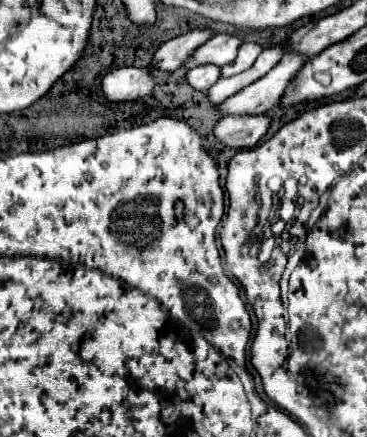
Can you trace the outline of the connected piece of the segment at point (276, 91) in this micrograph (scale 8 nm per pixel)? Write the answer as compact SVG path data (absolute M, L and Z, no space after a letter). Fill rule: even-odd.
M286 54L266 76L246 86L244 90L230 96L218 108L224 114L262 114L270 108L280 106L280 100L286 94L286 88L294 82L296 74L304 68L310 58L306 54Z

